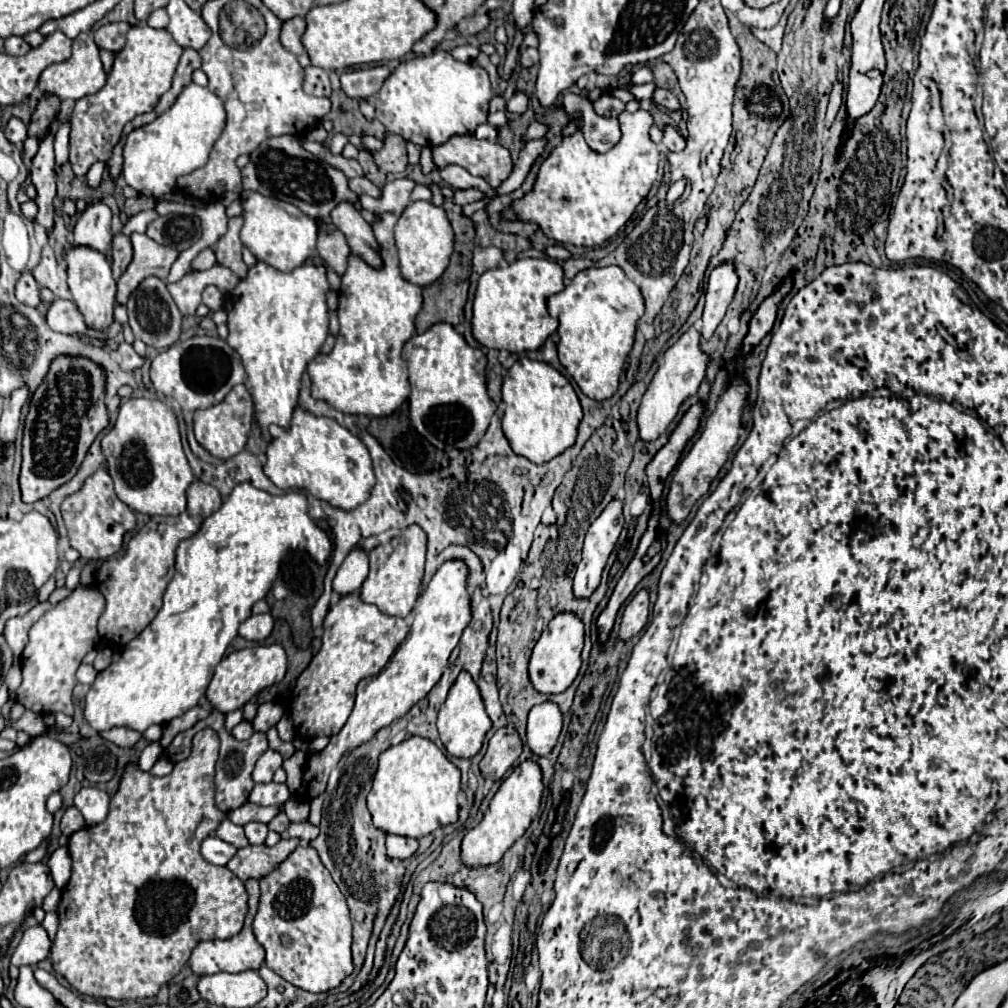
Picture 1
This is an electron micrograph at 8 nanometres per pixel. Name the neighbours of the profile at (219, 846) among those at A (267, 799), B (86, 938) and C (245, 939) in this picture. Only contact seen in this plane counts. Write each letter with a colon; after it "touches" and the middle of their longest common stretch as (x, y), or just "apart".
A: apart
B: touches (205, 858)
C: apart

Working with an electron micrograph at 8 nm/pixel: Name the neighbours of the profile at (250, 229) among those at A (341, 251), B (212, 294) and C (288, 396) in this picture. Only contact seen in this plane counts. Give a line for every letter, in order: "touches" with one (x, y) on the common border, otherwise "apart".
A: touches (316, 237)
B: apart
C: touches (278, 269)

